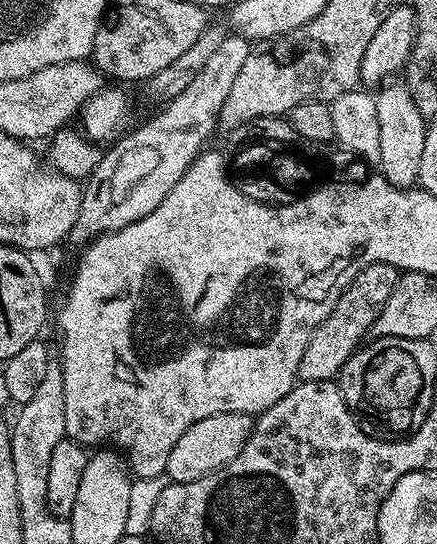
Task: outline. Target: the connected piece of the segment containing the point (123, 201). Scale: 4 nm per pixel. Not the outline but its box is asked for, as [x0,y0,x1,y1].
[70,32,252,242]

